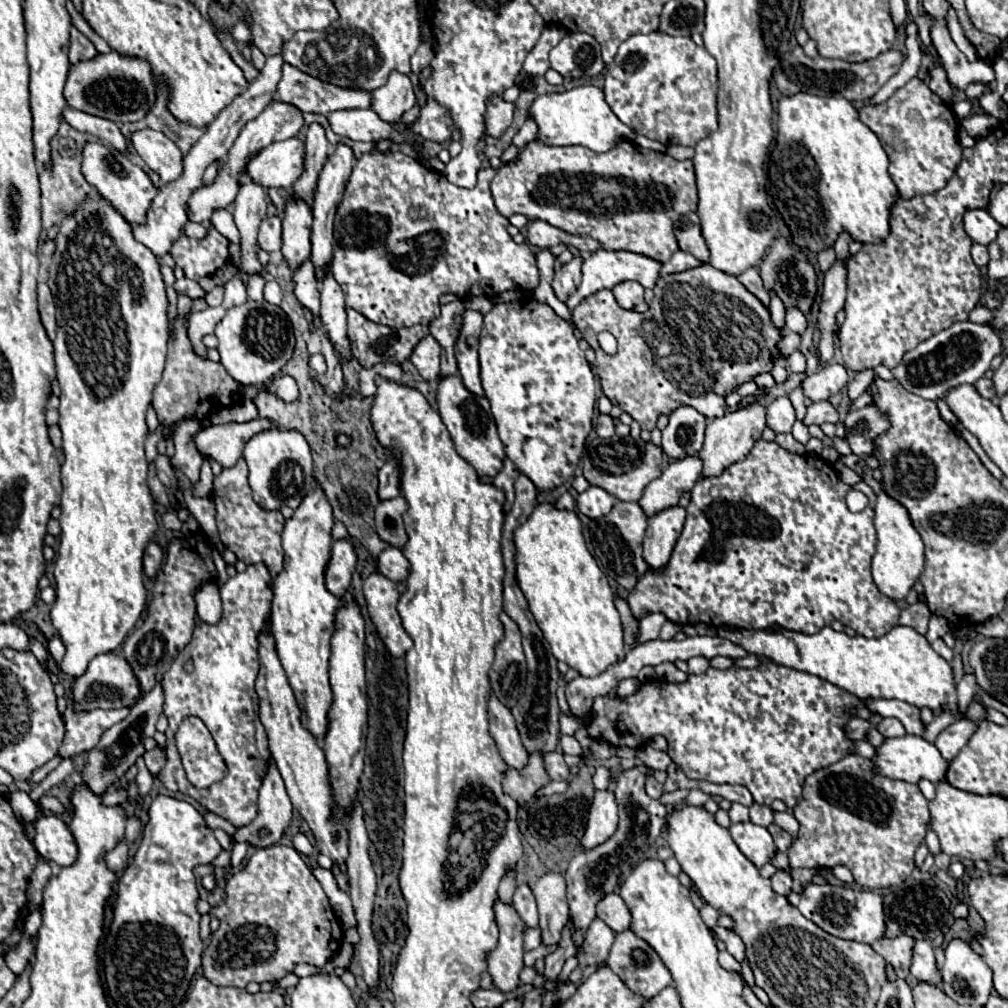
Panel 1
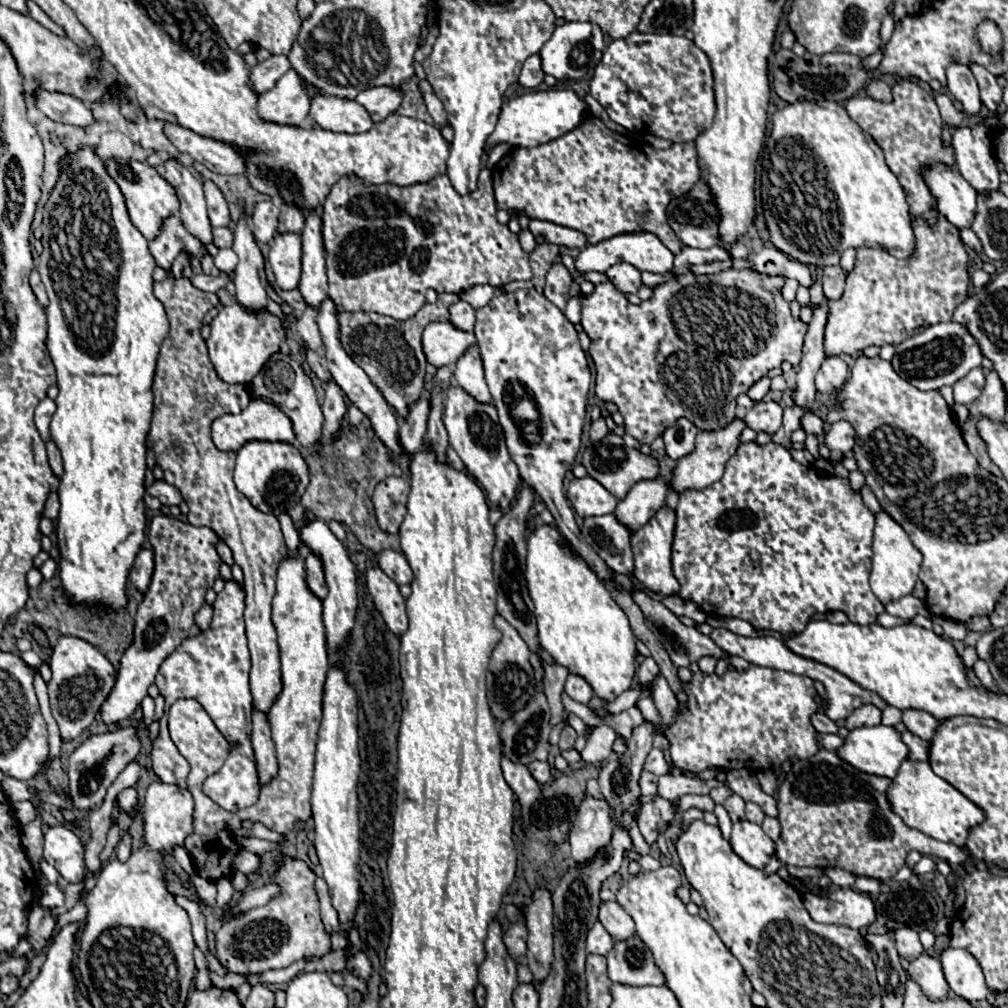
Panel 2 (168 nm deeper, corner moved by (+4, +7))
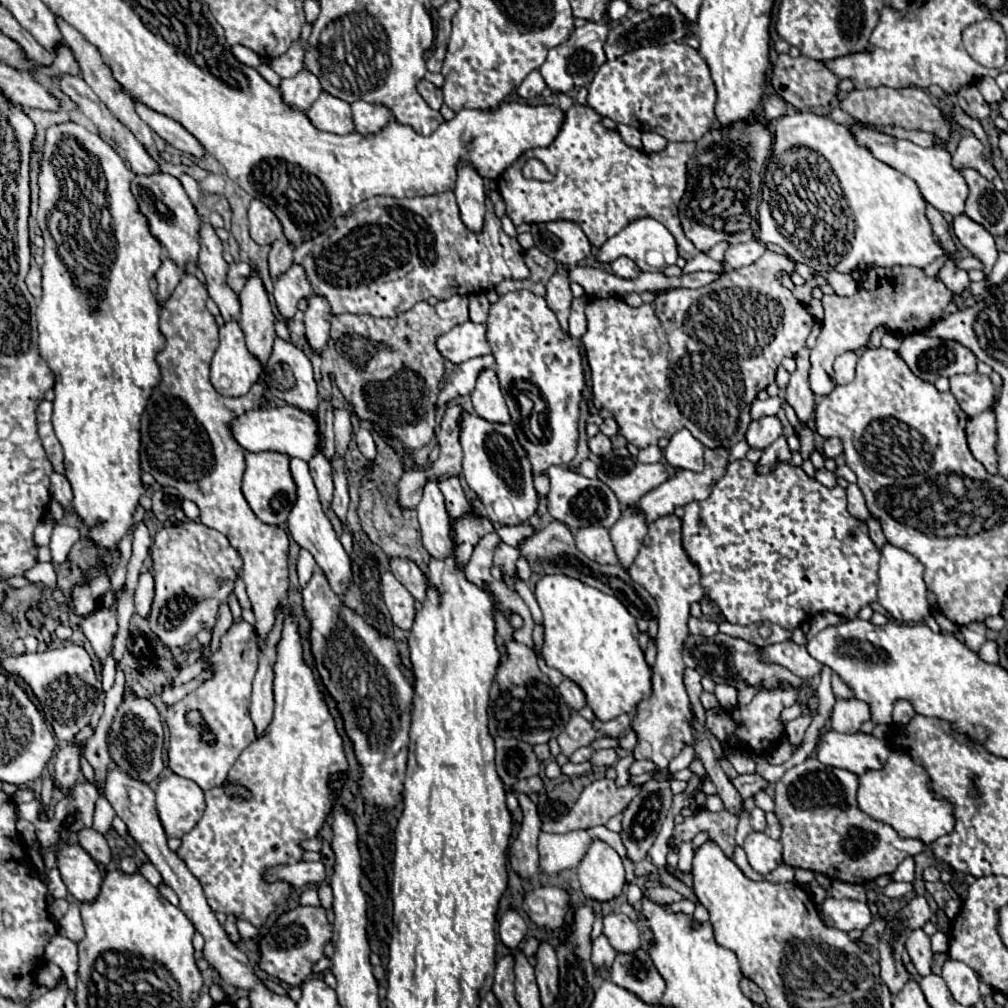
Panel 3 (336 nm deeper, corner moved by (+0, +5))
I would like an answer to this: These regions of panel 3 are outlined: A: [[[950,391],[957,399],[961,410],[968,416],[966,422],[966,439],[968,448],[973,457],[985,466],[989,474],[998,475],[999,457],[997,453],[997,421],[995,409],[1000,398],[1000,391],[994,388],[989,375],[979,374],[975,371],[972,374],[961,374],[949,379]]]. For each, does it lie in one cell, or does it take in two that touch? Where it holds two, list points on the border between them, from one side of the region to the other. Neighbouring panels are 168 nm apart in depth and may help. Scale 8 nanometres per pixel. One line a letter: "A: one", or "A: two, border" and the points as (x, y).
A: two, border (997, 389), (993, 393), (993, 400), (987, 408), (968, 417)

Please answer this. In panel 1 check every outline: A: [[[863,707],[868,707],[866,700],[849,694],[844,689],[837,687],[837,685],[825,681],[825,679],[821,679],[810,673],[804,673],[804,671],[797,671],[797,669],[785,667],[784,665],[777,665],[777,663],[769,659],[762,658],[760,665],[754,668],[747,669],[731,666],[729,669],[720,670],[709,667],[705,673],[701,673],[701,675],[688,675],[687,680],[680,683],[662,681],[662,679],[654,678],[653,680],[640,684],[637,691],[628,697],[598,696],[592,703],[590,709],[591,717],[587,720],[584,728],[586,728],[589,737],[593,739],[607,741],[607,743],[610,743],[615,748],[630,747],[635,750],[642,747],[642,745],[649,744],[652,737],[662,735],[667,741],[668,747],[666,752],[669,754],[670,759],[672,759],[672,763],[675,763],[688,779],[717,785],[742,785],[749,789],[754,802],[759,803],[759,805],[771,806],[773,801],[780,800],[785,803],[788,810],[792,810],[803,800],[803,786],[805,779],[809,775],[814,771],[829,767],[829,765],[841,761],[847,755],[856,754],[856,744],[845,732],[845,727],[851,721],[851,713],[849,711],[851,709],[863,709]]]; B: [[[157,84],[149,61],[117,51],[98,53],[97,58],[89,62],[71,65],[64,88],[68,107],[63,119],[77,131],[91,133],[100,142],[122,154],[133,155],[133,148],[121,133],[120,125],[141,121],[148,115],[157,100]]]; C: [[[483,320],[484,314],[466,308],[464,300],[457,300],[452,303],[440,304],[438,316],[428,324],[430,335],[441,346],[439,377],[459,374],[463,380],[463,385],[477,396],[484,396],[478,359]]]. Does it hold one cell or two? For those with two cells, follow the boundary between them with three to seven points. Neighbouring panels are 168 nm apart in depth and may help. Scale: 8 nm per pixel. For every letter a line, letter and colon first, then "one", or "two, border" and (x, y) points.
A: one
B: two, border (68, 106), (108, 118), (119, 125)
C: two, border (465, 307), (461, 312), (460, 328), (453, 346), (458, 373)

